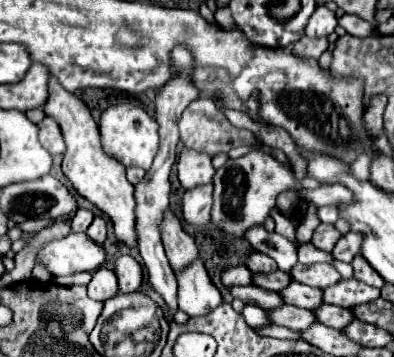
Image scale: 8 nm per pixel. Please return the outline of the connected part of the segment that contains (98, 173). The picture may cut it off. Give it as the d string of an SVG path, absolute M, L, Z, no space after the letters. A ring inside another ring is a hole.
M50 77L50 81L48 81L48 101L42 105L42 109L48 117L58 121L58 125L60 125L60 131L62 131L62 137L64 137L64 143L66 143L66 151L64 151L64 159L62 159L62 171L64 171L66 179L70 181L70 185L76 189L78 195L86 197L90 203L94 203L100 211L104 211L112 219L116 237L122 243L136 247L134 187L126 179L126 167L104 153L102 143L100 143L98 125L92 119L86 103L82 99L78 99L76 95L68 93L56 81L56 77Z

